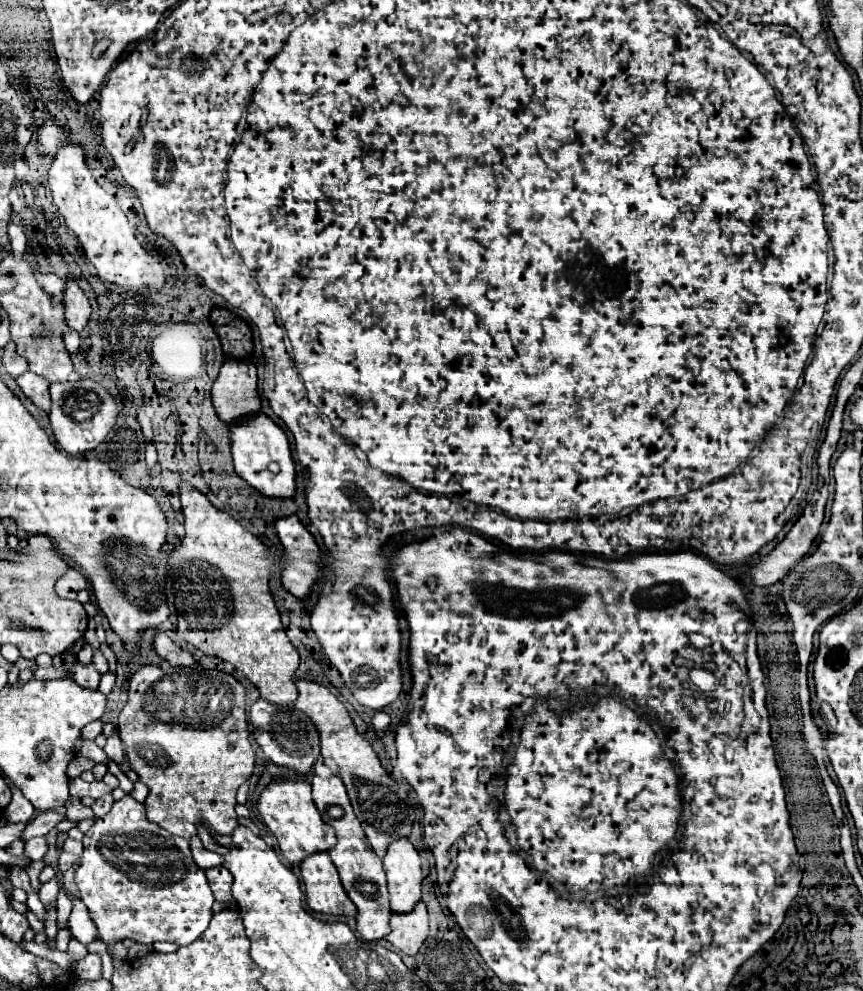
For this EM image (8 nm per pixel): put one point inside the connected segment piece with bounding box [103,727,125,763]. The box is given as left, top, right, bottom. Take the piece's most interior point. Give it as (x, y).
(114, 749)

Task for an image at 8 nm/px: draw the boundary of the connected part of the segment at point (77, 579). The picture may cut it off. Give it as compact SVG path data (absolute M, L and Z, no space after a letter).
M69 569L57 581L55 591L57 591L59 597L65 597L65 599L75 599L79 603L87 603L89 601L89 581L77 569Z

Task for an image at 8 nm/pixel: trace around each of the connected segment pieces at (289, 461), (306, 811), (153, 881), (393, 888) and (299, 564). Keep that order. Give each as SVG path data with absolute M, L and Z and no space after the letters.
M265 413L245 415L227 425L231 439L231 455L235 471L259 493L269 497L293 497L295 495L295 465L289 449L287 435Z
M297 777L271 779L271 783L261 791L257 799L257 809L269 831L277 837L281 853L291 863L299 865L307 855L315 851L329 851L329 847L333 847L333 843L337 841L335 831L327 823L323 823L311 797L311 785L305 779Z
M129 795L115 801L111 811L95 819L93 827L85 833L83 847L81 863L75 871L75 883L83 903L89 909L89 917L97 927L97 941L107 947L113 947L123 939L131 939L139 945L169 941L181 947L193 943L209 925L215 899L205 879L205 871L193 863L189 841L177 839L155 823L149 823L143 803L137 803Z
M395 839L389 843L383 857L383 871L387 875L387 889L391 911L405 913L421 899L421 859L409 839Z
M295 515L277 519L275 531L281 545L285 547L281 583L289 593L305 599L311 591L311 585L317 581L321 551L313 535L301 525Z

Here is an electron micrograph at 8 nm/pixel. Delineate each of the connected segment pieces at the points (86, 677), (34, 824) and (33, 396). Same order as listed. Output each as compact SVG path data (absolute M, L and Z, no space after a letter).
M77 663L77 665L75 665L73 677L75 677L75 681L77 681L81 687L91 689L91 691L97 691L97 685L99 685L99 679L101 679L101 675L95 671L95 667L93 667L93 665L83 667L81 663Z
M45 811L45 813L39 813L23 831L23 841L29 841L33 837L43 837L47 835L61 819L65 819L63 815L55 813L55 811Z
M25 371L23 375L17 377L17 383L21 387L21 391L43 411L51 409L51 397L49 397L49 385L45 383L45 379L41 379L41 375L33 373L33 371Z

